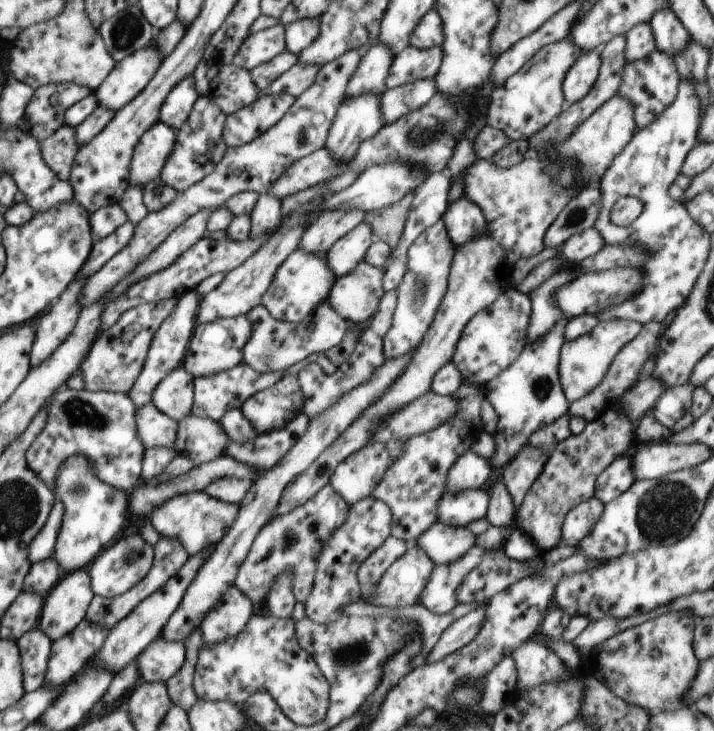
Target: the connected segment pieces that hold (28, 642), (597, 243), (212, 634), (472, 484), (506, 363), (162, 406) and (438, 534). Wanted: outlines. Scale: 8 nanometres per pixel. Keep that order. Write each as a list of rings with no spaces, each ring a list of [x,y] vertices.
[[[38,627],[30,629],[18,640],[24,670],[23,686],[27,693],[34,692],[43,686],[43,674],[47,669],[51,644],[51,639]]]
[[[596,227],[573,234],[562,246],[560,254],[570,263],[581,263],[604,248],[605,240]]]
[[[234,584],[219,600],[219,604],[201,622],[201,633],[206,645],[218,645],[235,637],[246,628],[253,615],[253,603]]]
[[[468,449],[452,465],[447,474],[447,490],[459,493],[466,489],[482,489],[492,474],[492,464]]]
[[[510,287],[490,306],[472,316],[464,327],[451,358],[464,382],[484,386],[503,373],[520,356],[526,346],[525,334],[531,319],[530,313],[529,296]]]
[[[182,366],[160,381],[152,393],[154,406],[166,416],[180,422],[191,414],[194,377]]]
[[[436,522],[418,537],[416,544],[424,549],[435,565],[451,565],[476,545],[476,535],[468,527]]]

